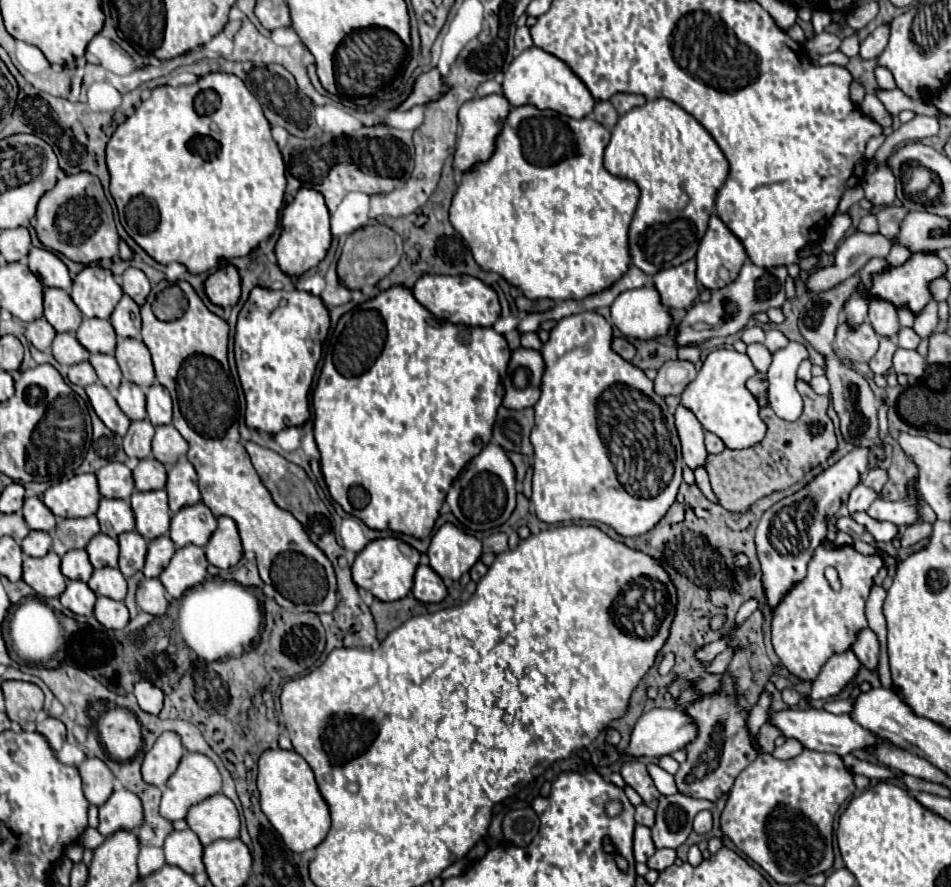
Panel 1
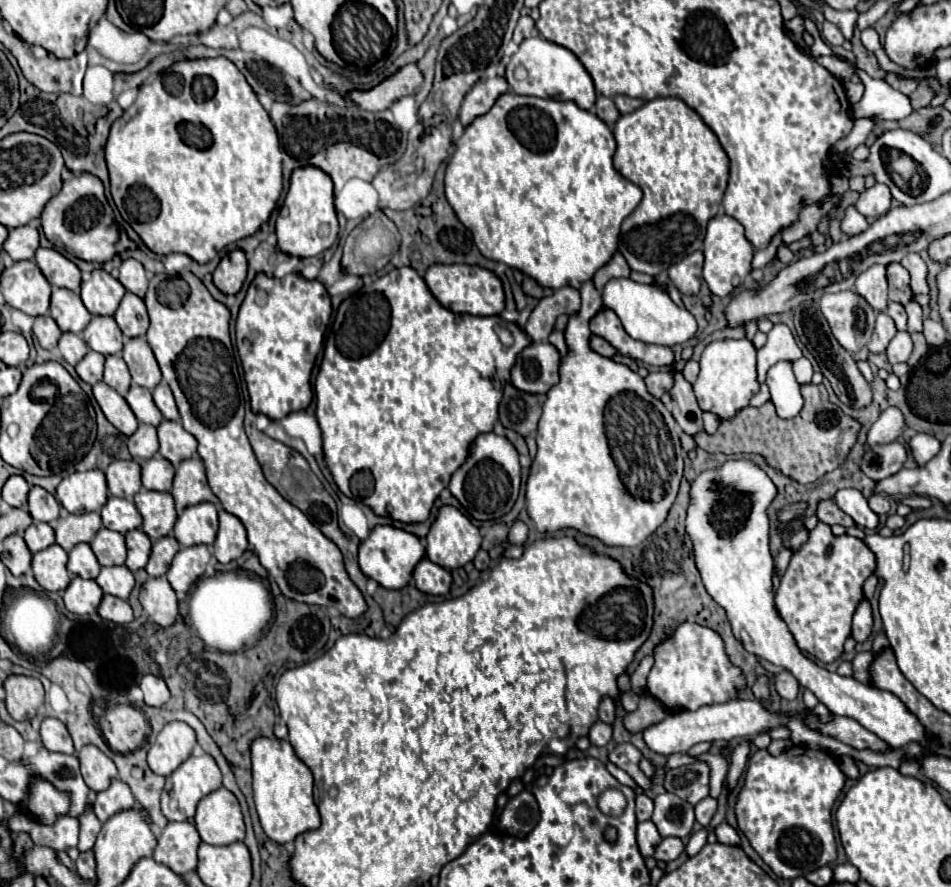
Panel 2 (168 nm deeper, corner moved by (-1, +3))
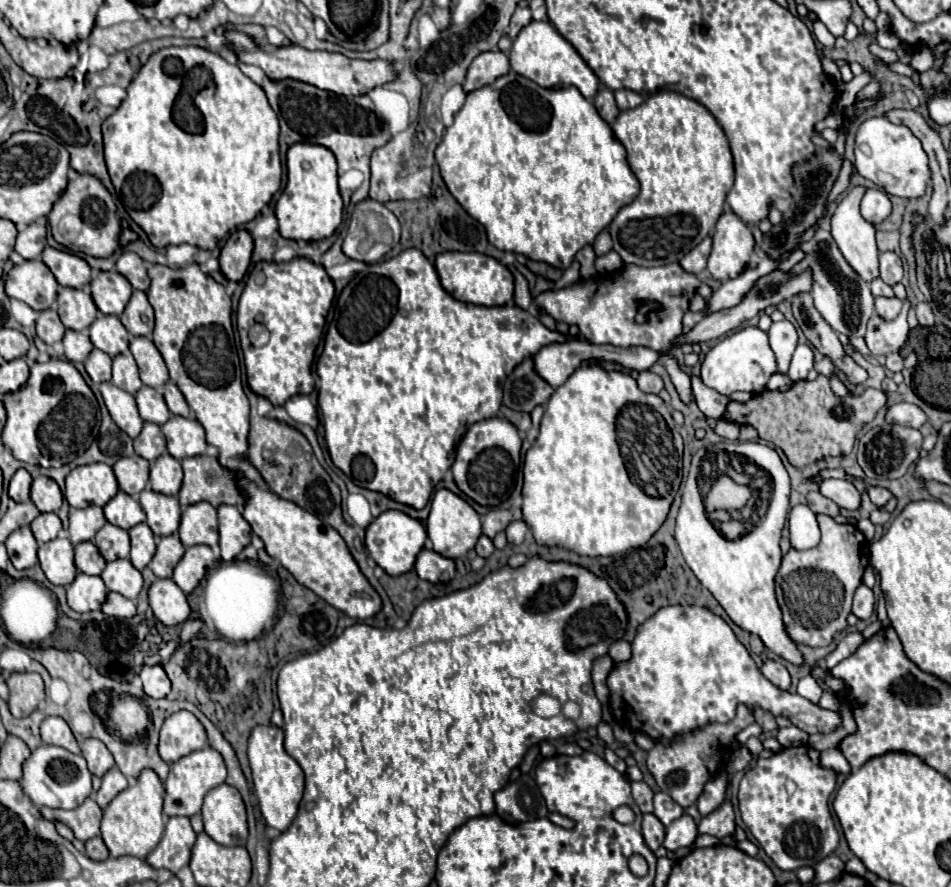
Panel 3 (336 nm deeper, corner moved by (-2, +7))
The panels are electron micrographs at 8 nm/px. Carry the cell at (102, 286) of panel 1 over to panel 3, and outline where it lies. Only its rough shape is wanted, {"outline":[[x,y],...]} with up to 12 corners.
{"outline":[[100,272],[92,298],[102,314],[120,316],[132,284],[118,272]]}

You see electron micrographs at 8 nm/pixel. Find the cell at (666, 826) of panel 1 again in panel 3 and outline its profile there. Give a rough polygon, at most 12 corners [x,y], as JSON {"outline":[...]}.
{"outline":[[654,794],[654,816],[664,826],[682,816],[668,794]]}

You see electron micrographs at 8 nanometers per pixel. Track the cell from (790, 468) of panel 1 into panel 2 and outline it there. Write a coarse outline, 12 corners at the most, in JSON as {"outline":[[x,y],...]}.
{"outline":[[803,384],[799,416],[773,404],[701,432],[705,452],[759,454],[799,484],[845,460],[861,424]]}

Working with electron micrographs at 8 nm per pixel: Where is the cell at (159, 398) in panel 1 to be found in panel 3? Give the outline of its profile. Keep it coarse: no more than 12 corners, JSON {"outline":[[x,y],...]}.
{"outline":[[170,380],[164,386],[164,400],[172,414],[192,416],[184,394]]}

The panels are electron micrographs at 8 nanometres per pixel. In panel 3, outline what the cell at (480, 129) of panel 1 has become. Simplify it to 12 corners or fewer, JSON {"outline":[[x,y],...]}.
{"outline":[[502,50],[482,52],[472,60],[464,92],[492,84],[510,70]]}

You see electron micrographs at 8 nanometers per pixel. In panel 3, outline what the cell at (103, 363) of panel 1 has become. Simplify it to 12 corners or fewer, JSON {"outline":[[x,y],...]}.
{"outline":[[130,352],[114,358],[112,382],[136,394],[142,386]]}

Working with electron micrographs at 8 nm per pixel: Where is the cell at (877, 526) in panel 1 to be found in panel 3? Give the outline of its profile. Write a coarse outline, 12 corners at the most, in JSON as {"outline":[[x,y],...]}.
{"outline":[[824,480],[820,494],[846,510],[860,506],[848,480]]}

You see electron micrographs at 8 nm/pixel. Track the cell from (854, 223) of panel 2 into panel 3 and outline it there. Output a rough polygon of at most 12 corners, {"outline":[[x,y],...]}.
{"outline":[[864,188],[836,206],[832,238],[864,278],[878,276],[874,226],[860,214]]}

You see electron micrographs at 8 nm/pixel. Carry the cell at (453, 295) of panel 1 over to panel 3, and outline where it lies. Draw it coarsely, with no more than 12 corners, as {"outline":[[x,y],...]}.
{"outline":[[442,252],[444,290],[478,306],[504,306],[514,276],[480,252]]}

